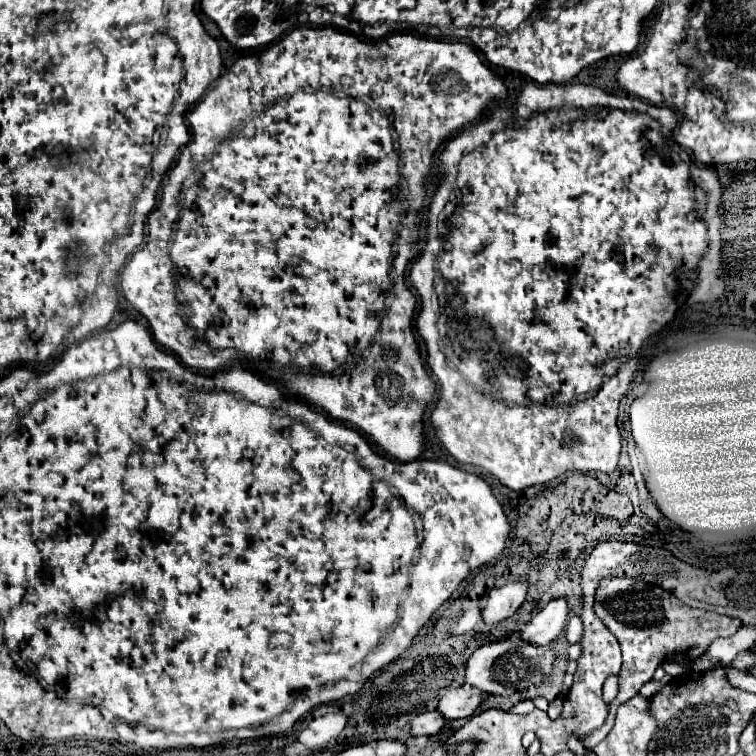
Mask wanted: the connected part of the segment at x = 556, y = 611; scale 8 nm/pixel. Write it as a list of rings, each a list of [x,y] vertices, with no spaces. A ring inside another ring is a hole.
[[[565,598],[551,600],[539,614],[535,614],[521,630],[521,638],[527,642],[539,642],[539,646],[549,646],[561,636],[569,620],[569,604]]]

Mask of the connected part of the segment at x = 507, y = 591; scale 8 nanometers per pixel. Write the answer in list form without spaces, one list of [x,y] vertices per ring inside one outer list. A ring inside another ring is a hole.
[[[511,582],[511,584],[505,584],[503,588],[491,590],[489,602],[481,610],[481,618],[485,620],[485,624],[499,624],[511,618],[523,604],[525,594],[527,594],[525,582]]]

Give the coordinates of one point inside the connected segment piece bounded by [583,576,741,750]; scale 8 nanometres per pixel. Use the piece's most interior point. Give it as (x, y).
(652, 626)

